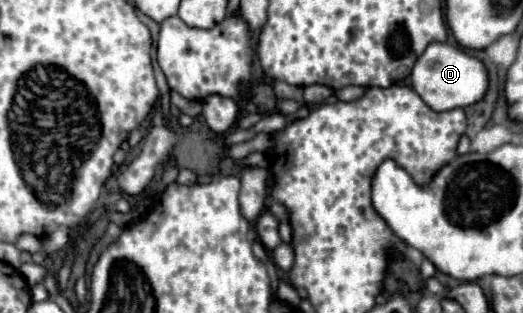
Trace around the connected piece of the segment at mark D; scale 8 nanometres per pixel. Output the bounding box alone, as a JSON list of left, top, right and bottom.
[410,42,488,112]

